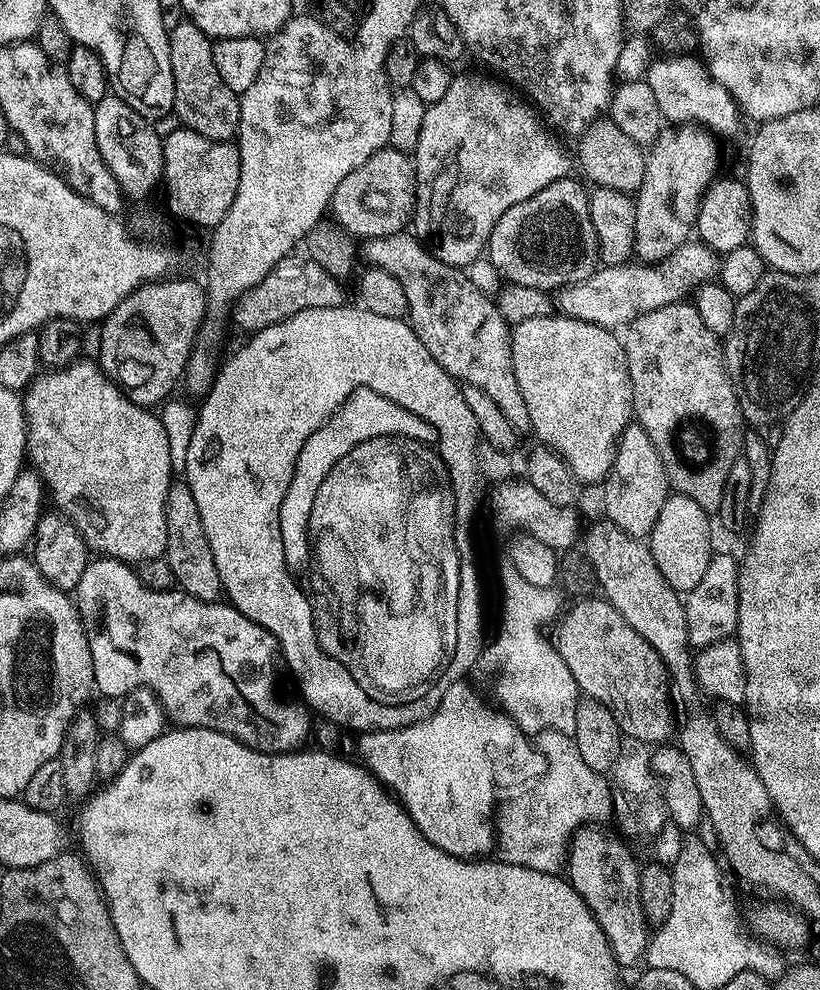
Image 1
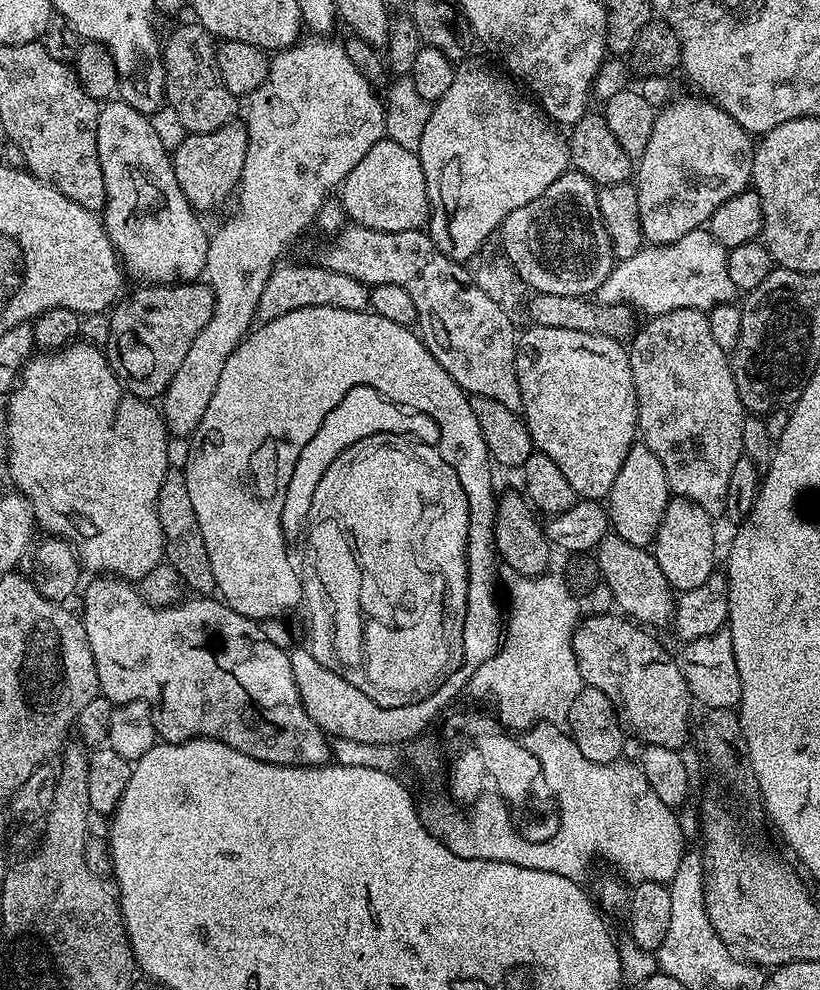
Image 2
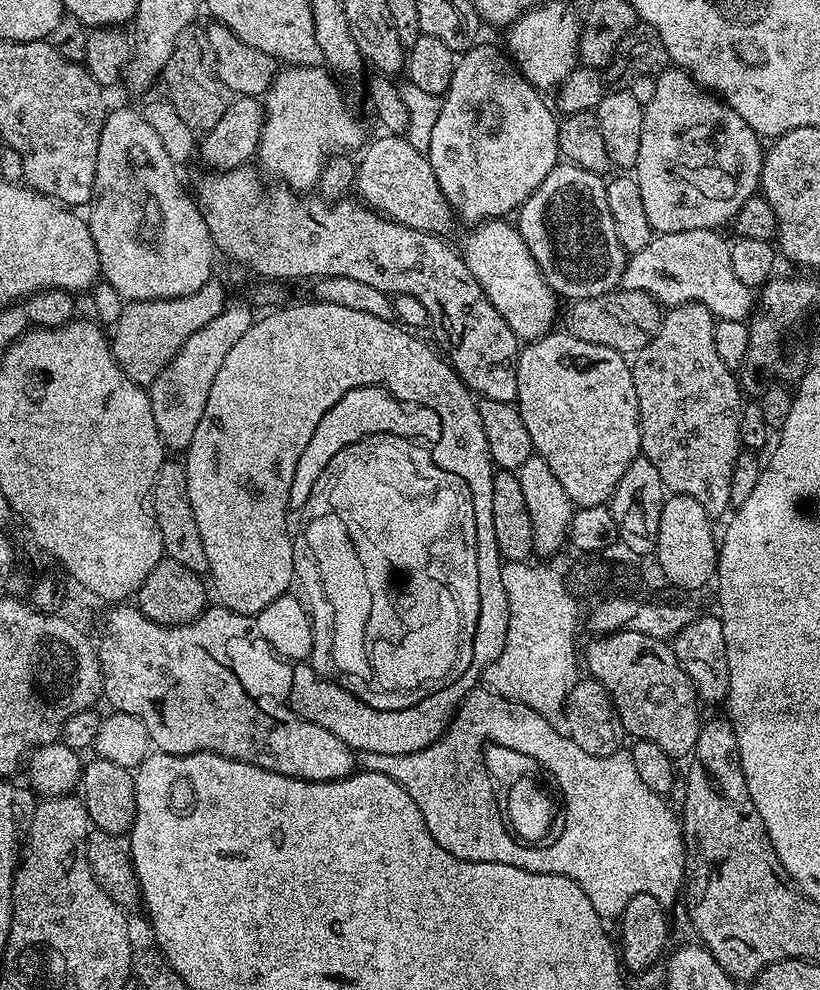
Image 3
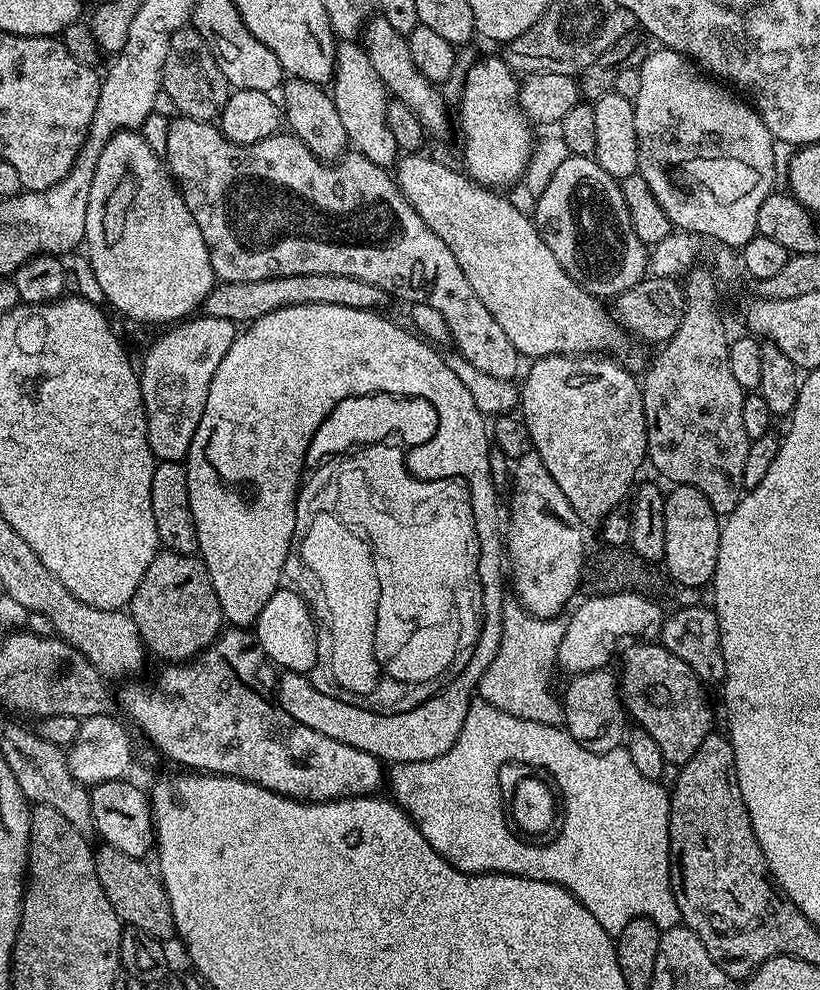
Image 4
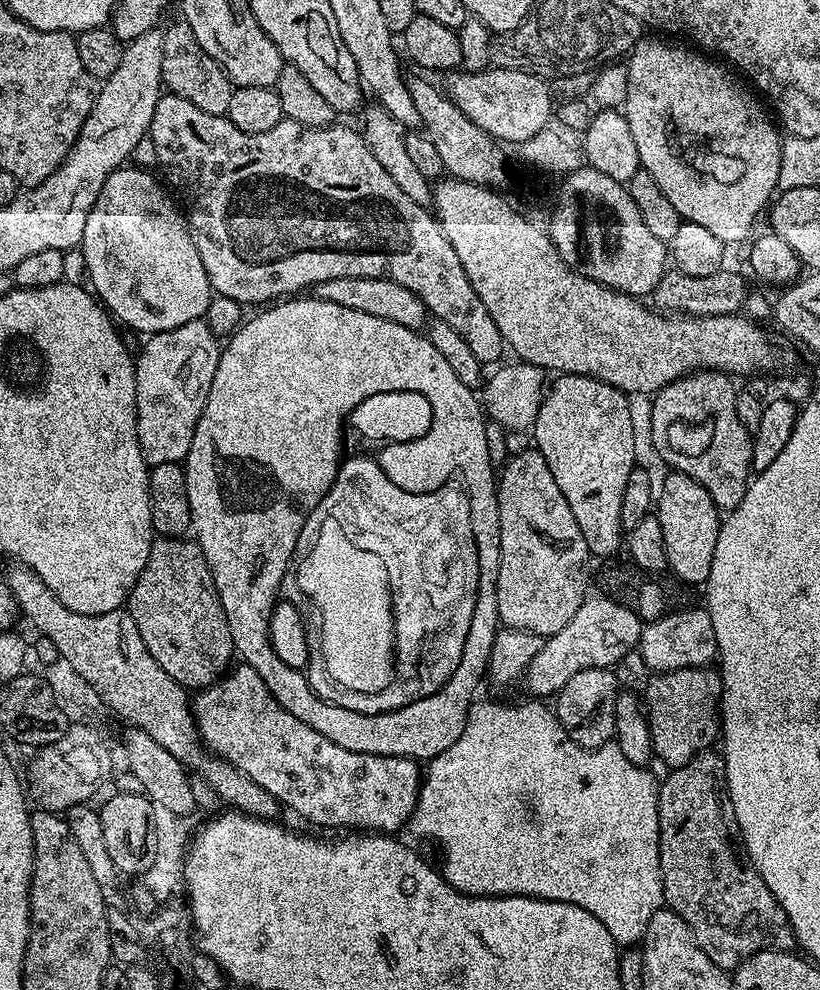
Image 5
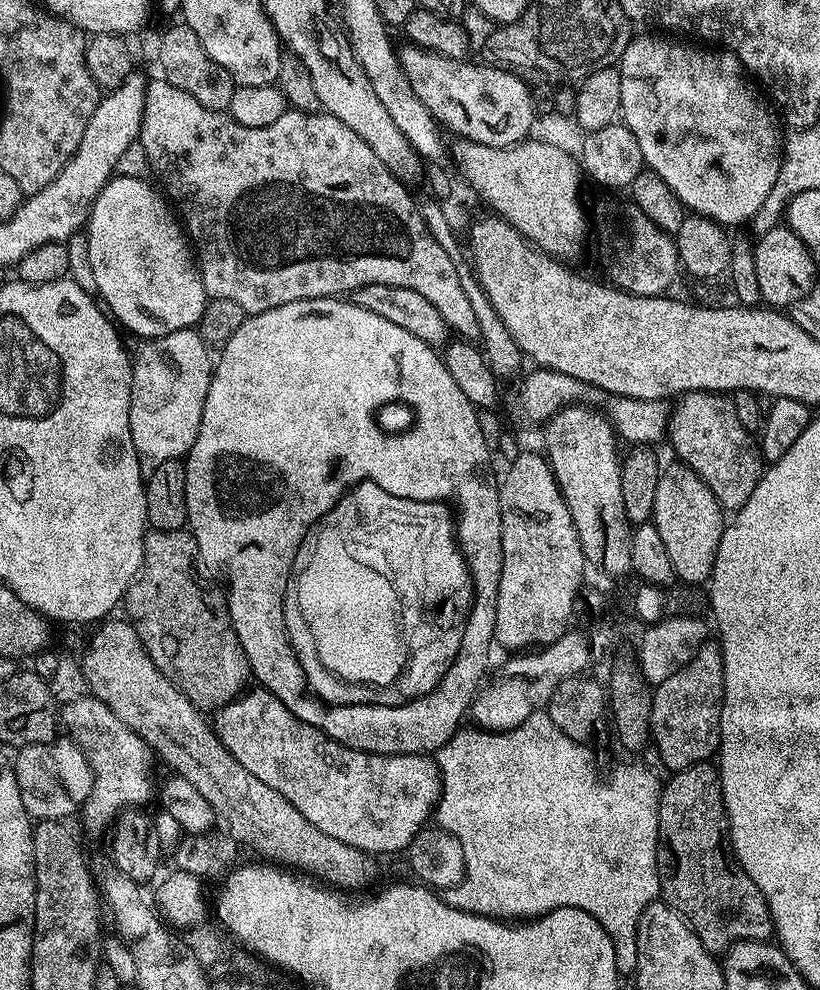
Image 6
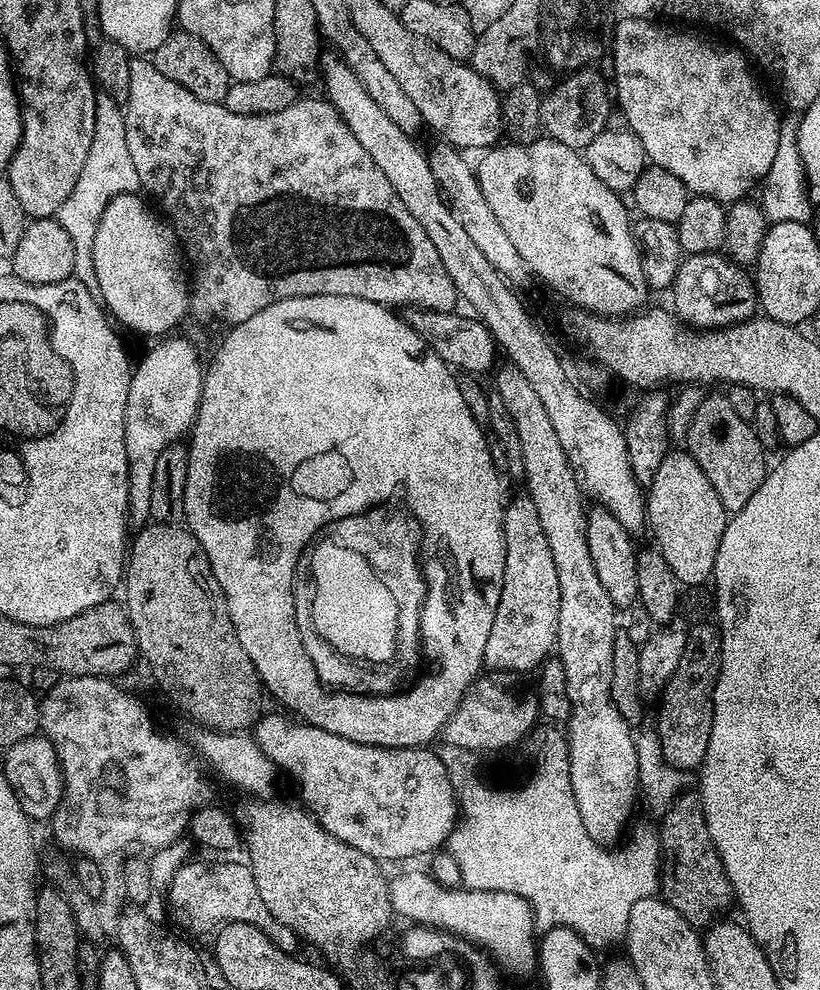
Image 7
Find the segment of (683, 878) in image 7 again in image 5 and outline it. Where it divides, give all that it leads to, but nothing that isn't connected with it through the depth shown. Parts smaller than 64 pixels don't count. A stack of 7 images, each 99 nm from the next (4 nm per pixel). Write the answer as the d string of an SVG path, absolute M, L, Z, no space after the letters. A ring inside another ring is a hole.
M716 750L699 752L694 758L690 758L690 762L686 762L680 768L671 769L667 774L669 776L665 780L661 779L658 784L660 790L660 873L664 887L664 904L672 911L677 912L686 922L686 926L690 926L698 946L708 955L710 962L714 962L722 969L735 970L746 957L753 956L755 952L795 949L797 947L796 935L792 933L792 927L782 910L782 906L776 901L774 894L770 894L770 886L766 886L766 882L762 882L762 878L756 873L756 869L748 863L738 847L736 837L738 829L734 823L734 806L727 793L728 783L726 782L726 766L723 755Z

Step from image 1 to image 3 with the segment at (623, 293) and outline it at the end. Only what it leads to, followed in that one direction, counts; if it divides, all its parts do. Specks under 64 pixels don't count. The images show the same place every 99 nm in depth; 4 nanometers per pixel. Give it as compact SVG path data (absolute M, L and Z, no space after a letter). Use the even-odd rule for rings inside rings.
M714 228L702 230L678 230L677 232L662 232L653 235L650 246L631 253L628 265L624 267L623 287L630 290L642 290L653 296L661 306L677 304L701 304L712 311L716 320L747 321L754 311L753 289L742 286L730 270L731 243L720 237L721 233Z

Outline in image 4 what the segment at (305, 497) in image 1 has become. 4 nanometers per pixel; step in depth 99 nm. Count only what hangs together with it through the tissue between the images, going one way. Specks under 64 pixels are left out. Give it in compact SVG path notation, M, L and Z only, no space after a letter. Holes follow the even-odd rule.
M372 392L368 396L351 396L330 414L314 432L310 440L308 453L304 459L305 465L316 466L333 457L343 456L349 450L355 450L369 444L382 444L395 438L401 445L408 448L417 448L419 444L431 444L437 435L438 428L435 423L424 420L424 416L431 417L433 410L421 396L394 396L391 392Z

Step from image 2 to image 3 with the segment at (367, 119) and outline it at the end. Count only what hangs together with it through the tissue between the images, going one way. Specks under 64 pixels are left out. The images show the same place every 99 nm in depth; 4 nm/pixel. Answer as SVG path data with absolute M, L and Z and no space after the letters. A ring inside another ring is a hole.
M288 66L277 71L262 97L264 125L258 149L259 167L265 173L280 172L279 179L293 190L315 189L325 162L333 154L359 149L365 143L364 128L344 105L336 82L337 77L323 67ZM228 303L222 314L214 318L214 322L206 322L206 326L198 330L198 334L190 334L182 350L178 350L175 358L147 389L150 406L154 410L154 422L158 422L160 440L169 453L187 453L194 438L194 430L198 430L198 422L202 422L202 410L206 410L206 398L210 398L210 386L214 386L218 369L226 354L230 354L234 342L238 342L238 338L242 338L242 334L246 334L246 330L250 330L254 323L253 309L245 304Z

